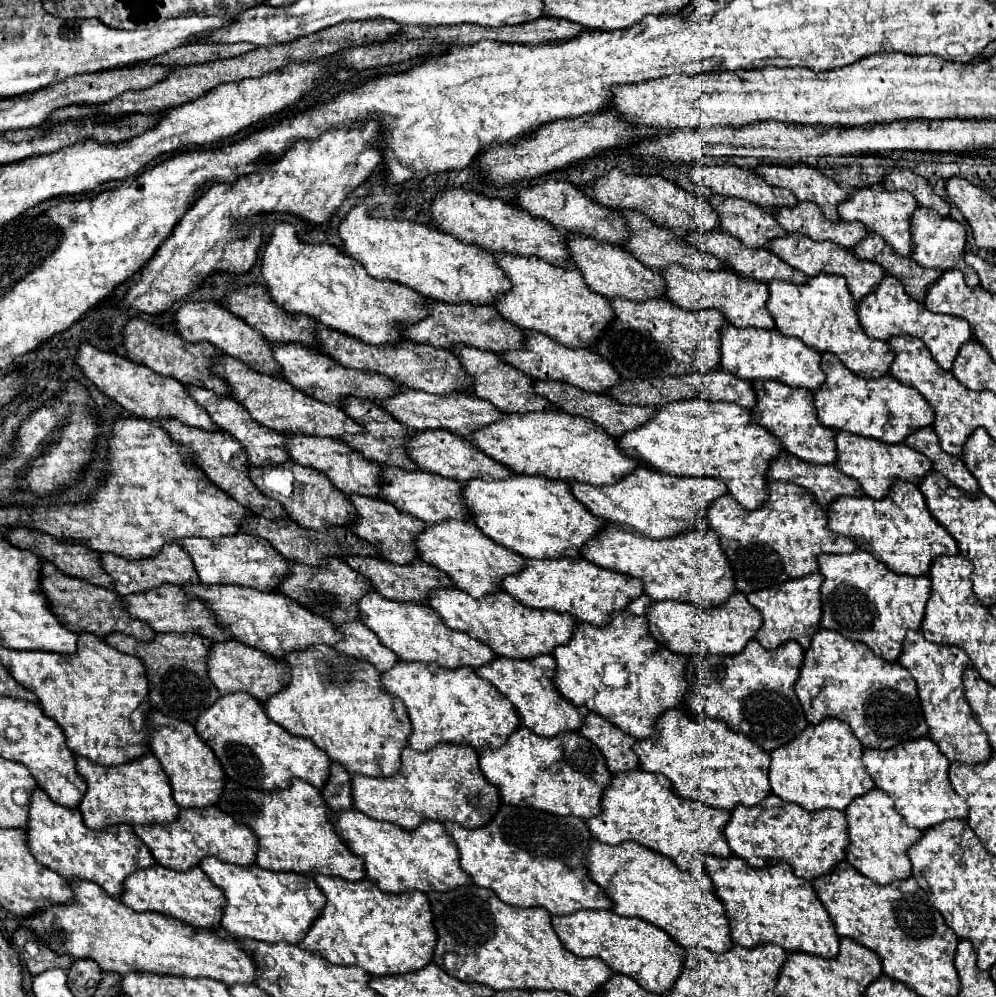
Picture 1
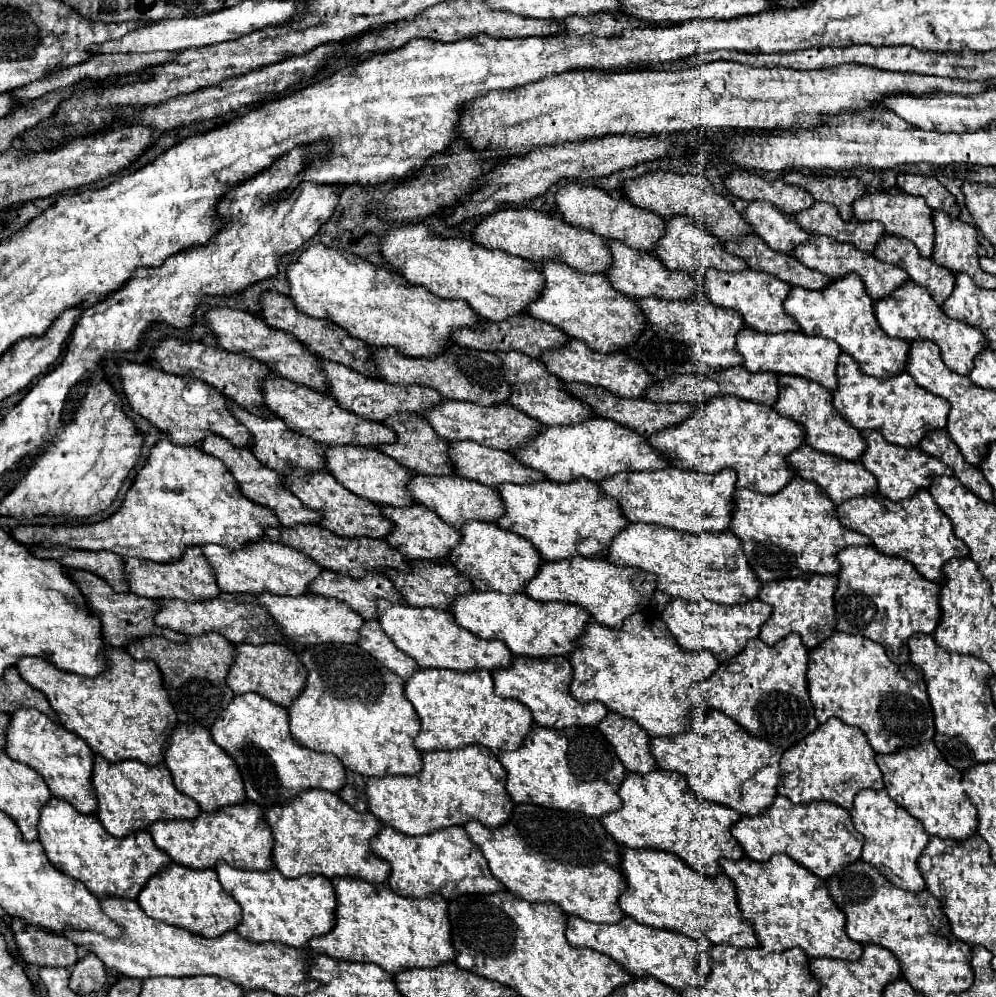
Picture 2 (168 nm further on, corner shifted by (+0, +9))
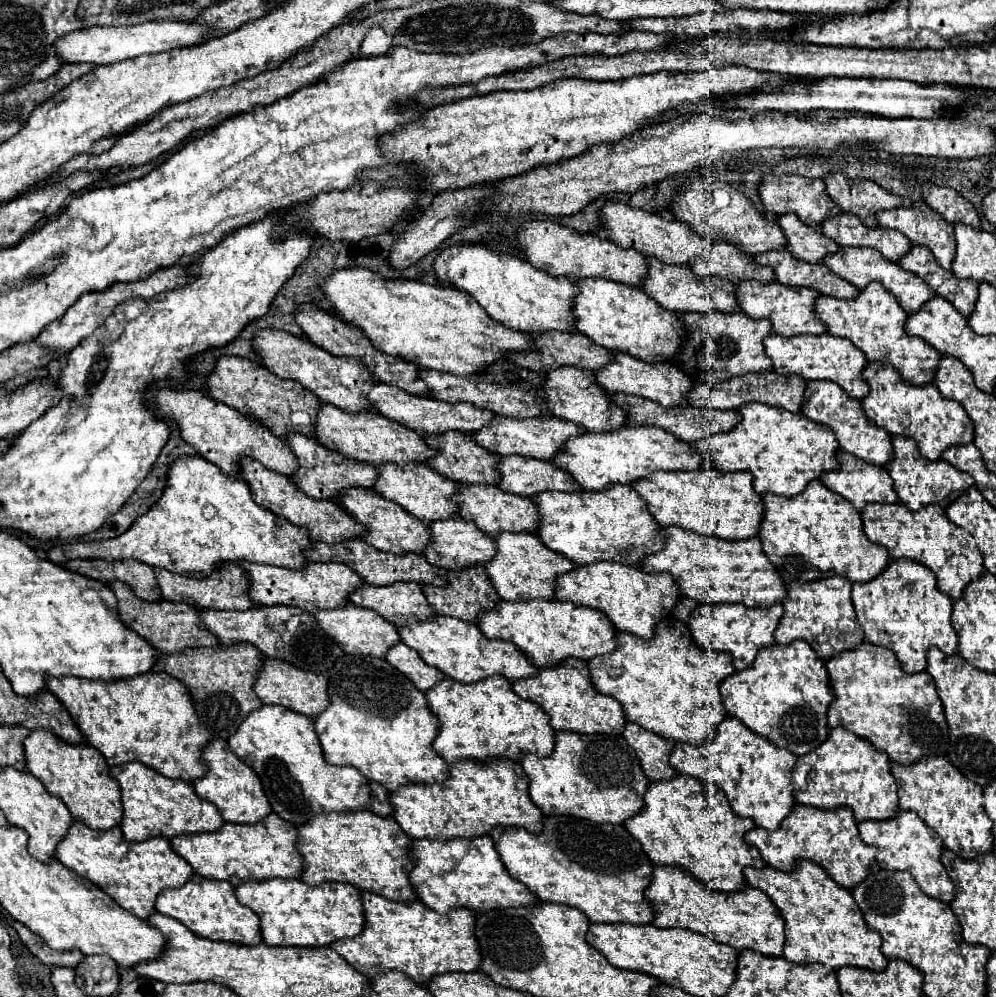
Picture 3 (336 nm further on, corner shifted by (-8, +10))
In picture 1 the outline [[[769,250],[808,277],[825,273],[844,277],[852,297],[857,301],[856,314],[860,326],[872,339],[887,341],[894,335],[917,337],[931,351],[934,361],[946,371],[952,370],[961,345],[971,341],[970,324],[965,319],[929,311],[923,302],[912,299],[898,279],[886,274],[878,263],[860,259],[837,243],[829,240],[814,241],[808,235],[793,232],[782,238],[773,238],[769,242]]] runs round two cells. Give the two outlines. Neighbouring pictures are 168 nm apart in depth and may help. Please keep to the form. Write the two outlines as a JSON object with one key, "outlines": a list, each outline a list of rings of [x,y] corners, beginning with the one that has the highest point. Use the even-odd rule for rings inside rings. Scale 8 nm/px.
{"outlines":[[[[787,233],[782,238],[773,238],[769,242],[769,250],[808,277],[825,273],[844,277],[852,297],[857,302],[866,297],[867,292],[874,291],[876,284],[880,283],[881,279],[887,275],[882,267],[874,261],[860,259],[854,256],[849,249],[840,247],[832,241],[814,241],[808,235],[802,235],[802,233]]],[[[887,274],[872,292],[857,302],[856,314],[860,326],[872,339],[887,341],[894,335],[912,335],[921,339],[942,370],[951,371],[954,358],[962,344],[971,341],[970,324],[965,319],[952,315],[938,314],[926,309],[923,302],[912,299],[896,277]]]]}

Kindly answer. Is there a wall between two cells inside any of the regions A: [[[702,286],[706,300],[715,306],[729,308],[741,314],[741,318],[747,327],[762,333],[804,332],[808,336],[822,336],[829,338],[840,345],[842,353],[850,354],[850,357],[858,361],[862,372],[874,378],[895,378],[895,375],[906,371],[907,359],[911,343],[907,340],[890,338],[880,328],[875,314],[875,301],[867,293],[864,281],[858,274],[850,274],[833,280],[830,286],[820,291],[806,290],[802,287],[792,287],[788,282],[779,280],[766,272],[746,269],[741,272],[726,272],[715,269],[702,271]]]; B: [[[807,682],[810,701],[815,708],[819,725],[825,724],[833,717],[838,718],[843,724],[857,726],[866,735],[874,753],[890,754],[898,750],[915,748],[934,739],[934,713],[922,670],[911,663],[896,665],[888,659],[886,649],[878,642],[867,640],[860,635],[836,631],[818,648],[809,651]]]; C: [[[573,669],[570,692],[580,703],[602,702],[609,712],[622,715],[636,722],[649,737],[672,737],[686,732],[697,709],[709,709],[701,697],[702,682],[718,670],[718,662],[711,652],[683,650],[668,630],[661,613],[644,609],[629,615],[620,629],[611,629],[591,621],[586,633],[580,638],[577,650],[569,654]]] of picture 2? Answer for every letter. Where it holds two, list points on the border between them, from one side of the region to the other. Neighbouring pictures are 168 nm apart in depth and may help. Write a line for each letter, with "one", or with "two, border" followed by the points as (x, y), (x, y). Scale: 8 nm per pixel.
A: two, border (792, 287), (783, 301), (783, 308), (799, 325), (801, 330)
B: one
C: one

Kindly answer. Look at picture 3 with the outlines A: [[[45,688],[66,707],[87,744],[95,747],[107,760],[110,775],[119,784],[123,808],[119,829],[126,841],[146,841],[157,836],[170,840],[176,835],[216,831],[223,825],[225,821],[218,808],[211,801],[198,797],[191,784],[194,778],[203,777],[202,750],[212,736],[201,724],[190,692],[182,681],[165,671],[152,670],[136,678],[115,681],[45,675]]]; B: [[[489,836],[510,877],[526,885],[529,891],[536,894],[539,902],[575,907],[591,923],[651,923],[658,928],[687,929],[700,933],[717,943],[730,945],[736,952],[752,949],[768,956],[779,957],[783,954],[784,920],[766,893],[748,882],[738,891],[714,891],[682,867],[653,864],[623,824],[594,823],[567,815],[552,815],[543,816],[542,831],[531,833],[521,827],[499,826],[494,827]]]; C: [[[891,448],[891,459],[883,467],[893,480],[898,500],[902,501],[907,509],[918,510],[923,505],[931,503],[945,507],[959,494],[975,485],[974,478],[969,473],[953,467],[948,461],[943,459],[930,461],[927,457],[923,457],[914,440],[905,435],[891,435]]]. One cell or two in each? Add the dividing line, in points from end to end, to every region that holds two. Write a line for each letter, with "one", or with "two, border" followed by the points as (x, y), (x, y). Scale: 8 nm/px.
A: two, border (109, 768), (117, 764), (137, 760), (166, 776), (183, 778), (190, 782)
B: two, border (652, 863), (650, 865), (651, 877), (644, 889), (644, 898), (652, 912), (652, 923)
C: one

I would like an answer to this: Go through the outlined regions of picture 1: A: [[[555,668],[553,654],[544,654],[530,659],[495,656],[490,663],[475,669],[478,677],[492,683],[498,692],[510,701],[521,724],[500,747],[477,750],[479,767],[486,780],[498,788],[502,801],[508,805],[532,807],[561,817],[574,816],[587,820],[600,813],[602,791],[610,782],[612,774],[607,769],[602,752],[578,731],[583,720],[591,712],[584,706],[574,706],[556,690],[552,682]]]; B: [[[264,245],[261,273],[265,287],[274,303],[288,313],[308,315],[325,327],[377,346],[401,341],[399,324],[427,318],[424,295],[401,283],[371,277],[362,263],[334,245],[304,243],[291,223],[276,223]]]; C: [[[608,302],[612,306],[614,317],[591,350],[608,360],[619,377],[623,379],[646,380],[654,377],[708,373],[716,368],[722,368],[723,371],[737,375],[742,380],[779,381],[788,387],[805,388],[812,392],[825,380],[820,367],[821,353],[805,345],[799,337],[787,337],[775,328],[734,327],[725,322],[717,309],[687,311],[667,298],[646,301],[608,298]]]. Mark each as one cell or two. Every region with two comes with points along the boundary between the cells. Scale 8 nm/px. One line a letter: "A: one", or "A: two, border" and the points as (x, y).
A: two, border (521, 726), (529, 728), (540, 736), (554, 736), (558, 732), (565, 730), (577, 731)
B: one
C: two, border (726, 323), (718, 331), (720, 340), (719, 367)

